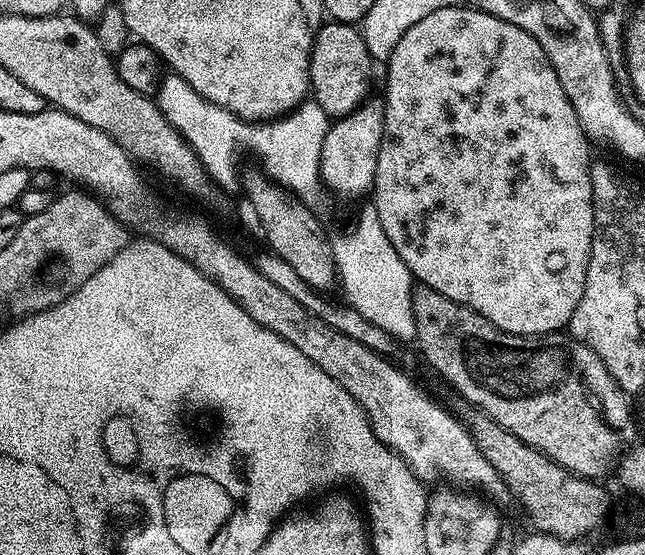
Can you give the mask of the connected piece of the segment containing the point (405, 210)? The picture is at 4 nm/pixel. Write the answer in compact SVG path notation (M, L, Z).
M457 6L434 10L434 14L426 14L426 18L422 18L422 22L415 24L402 38L402 42L398 42L394 54L386 62L386 68L388 68L388 81L385 82L384 93L382 93L384 109L386 110L386 126L382 138L382 150L378 150L374 203L378 210L378 222L382 222L382 228L386 230L386 238L390 238L390 246L394 246L394 250L398 250L398 258L402 258L402 262L406 262L406 266L412 271L413 277L423 287L438 290L438 294L442 294L478 314L482 314L482 318L486 318L486 322L498 326L503 332L518 334L519 336L546 336L550 332L561 331L567 325L568 319L572 317L578 302L582 298L582 290L586 286L586 270L592 257L592 231L594 230L594 210L592 209L593 161L588 160L588 148L590 149L588 135L582 130L582 126L578 122L578 114L574 114L574 106L570 106L570 98L566 98L566 90L562 90L562 82L558 82L558 74L554 70L550 58L546 58L546 50L542 50L542 46L538 46L536 39L530 34L526 34L526 30L522 30L502 18L492 16L488 12L482 12L479 8Z

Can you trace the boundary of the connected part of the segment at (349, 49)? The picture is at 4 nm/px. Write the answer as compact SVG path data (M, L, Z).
M321 23L310 54L311 99L322 106L329 118L350 114L363 100L369 99L368 79L372 76L372 67L372 55L368 52L363 31L356 24Z

